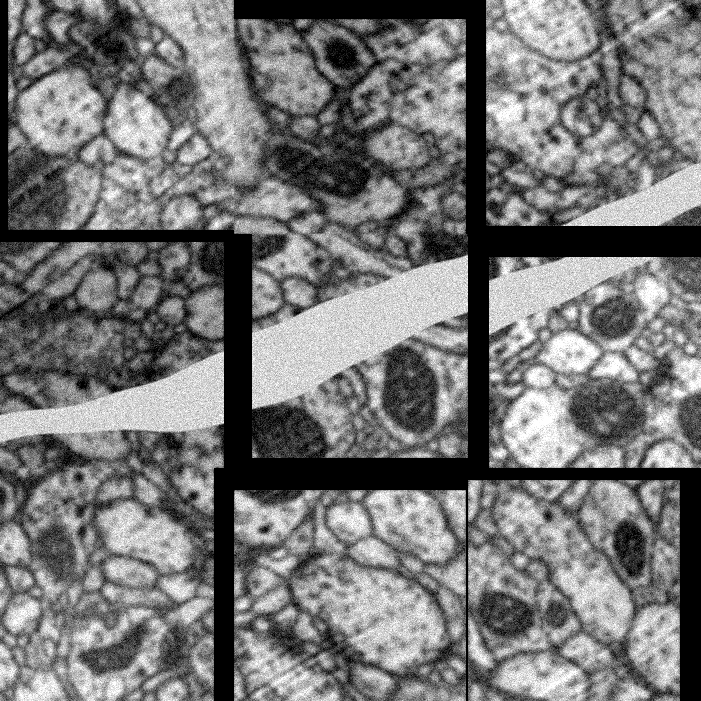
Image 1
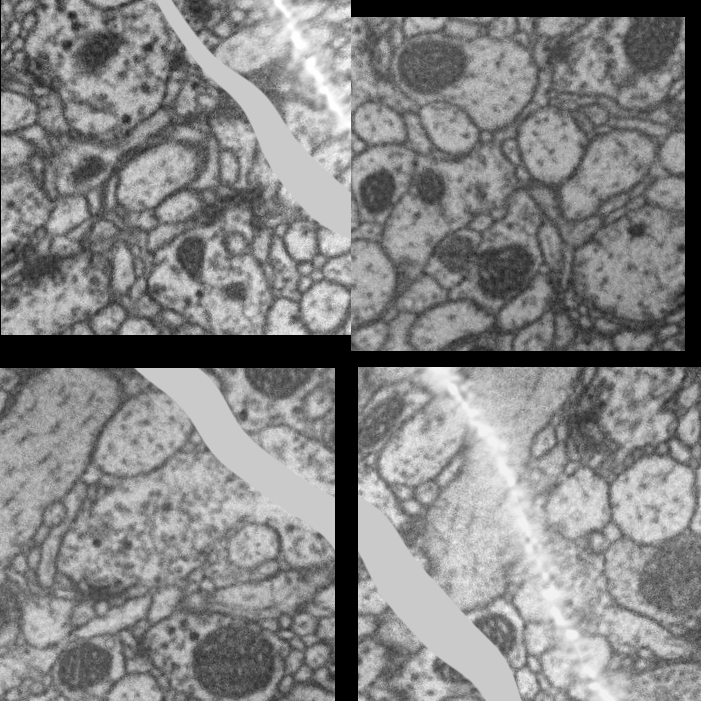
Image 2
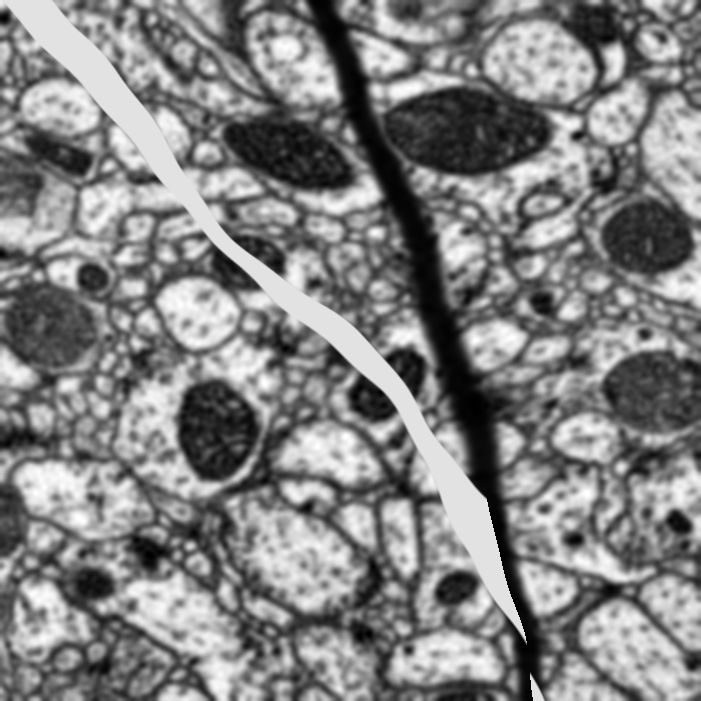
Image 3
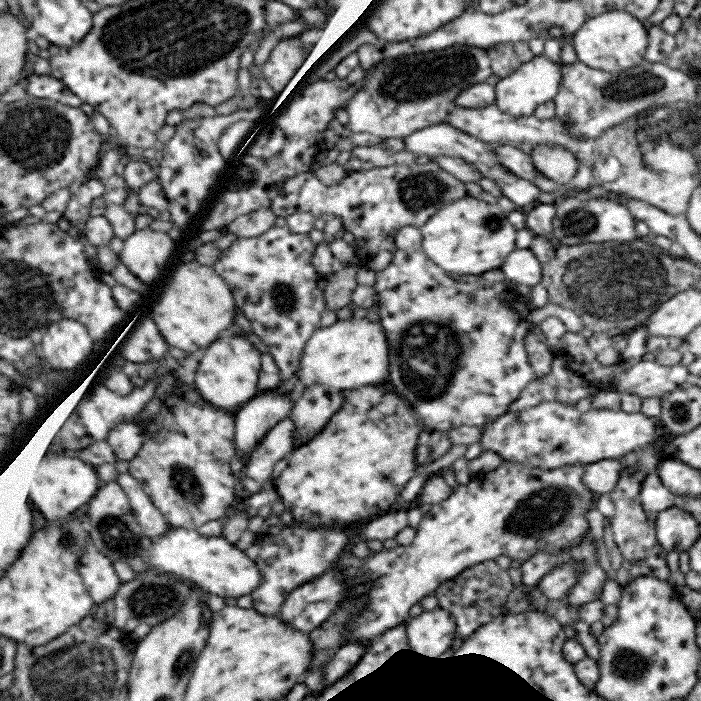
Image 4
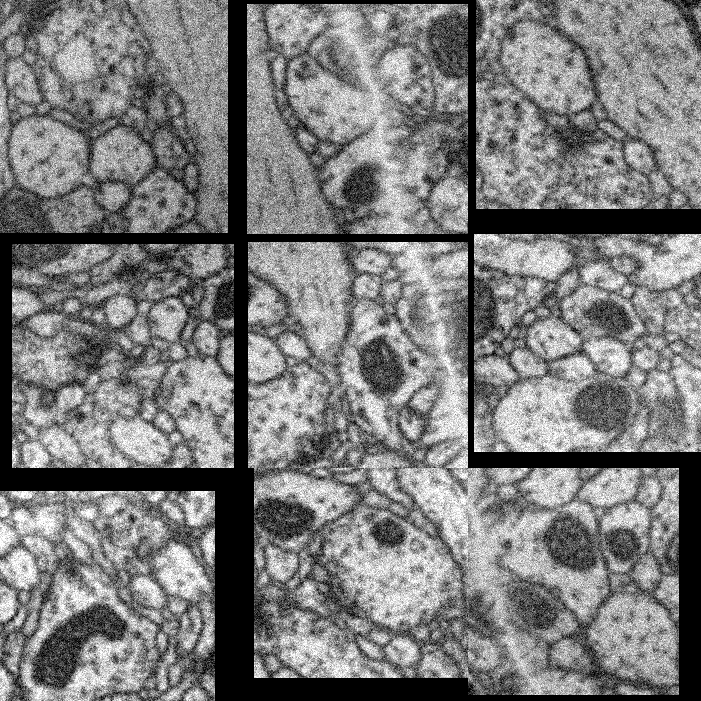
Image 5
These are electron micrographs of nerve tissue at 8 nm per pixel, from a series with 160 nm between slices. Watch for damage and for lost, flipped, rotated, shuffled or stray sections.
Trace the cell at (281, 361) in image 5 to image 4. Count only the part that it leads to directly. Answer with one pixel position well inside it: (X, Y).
(465, 238)

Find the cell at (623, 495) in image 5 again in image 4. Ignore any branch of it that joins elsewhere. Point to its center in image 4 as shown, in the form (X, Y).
(68, 344)

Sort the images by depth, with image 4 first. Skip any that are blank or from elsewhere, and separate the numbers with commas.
4, 3, 1, 2, 5

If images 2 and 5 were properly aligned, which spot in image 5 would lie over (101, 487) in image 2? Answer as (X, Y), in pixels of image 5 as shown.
(593, 123)

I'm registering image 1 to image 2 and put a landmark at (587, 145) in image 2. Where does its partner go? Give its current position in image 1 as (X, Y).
(443, 506)

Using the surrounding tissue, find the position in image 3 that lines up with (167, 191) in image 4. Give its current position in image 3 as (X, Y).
(470, 285)

